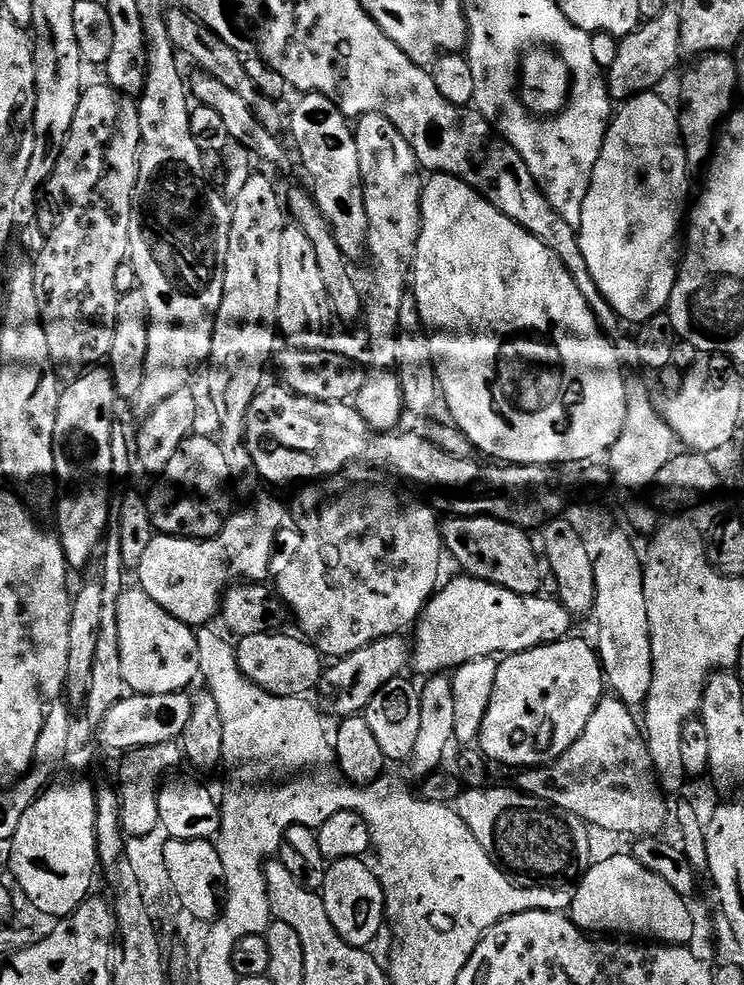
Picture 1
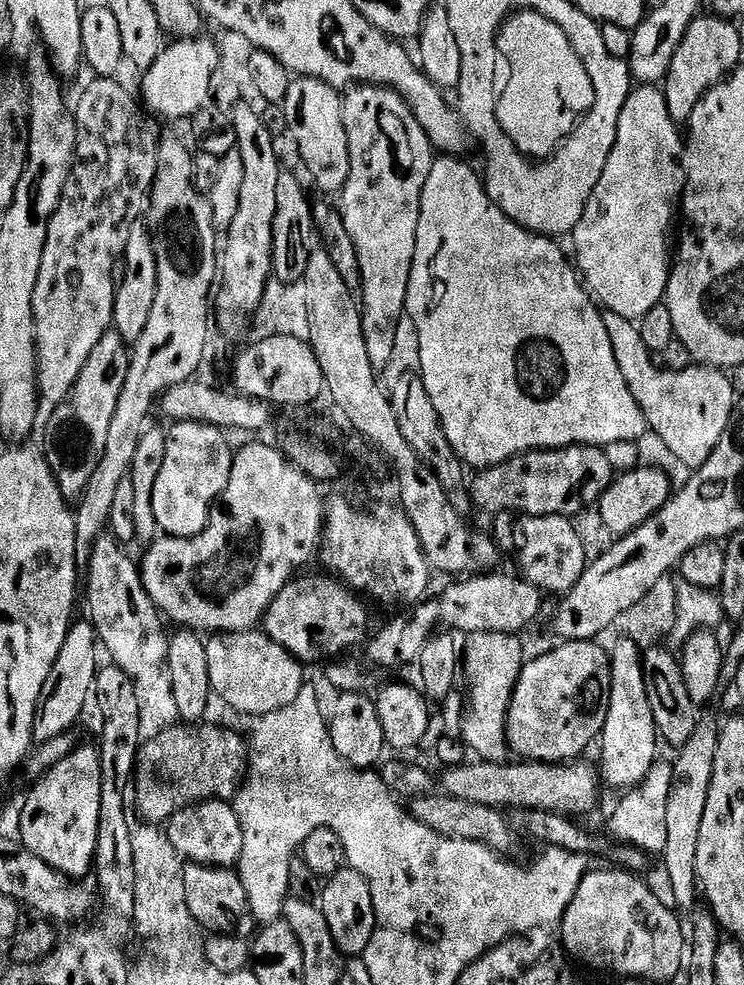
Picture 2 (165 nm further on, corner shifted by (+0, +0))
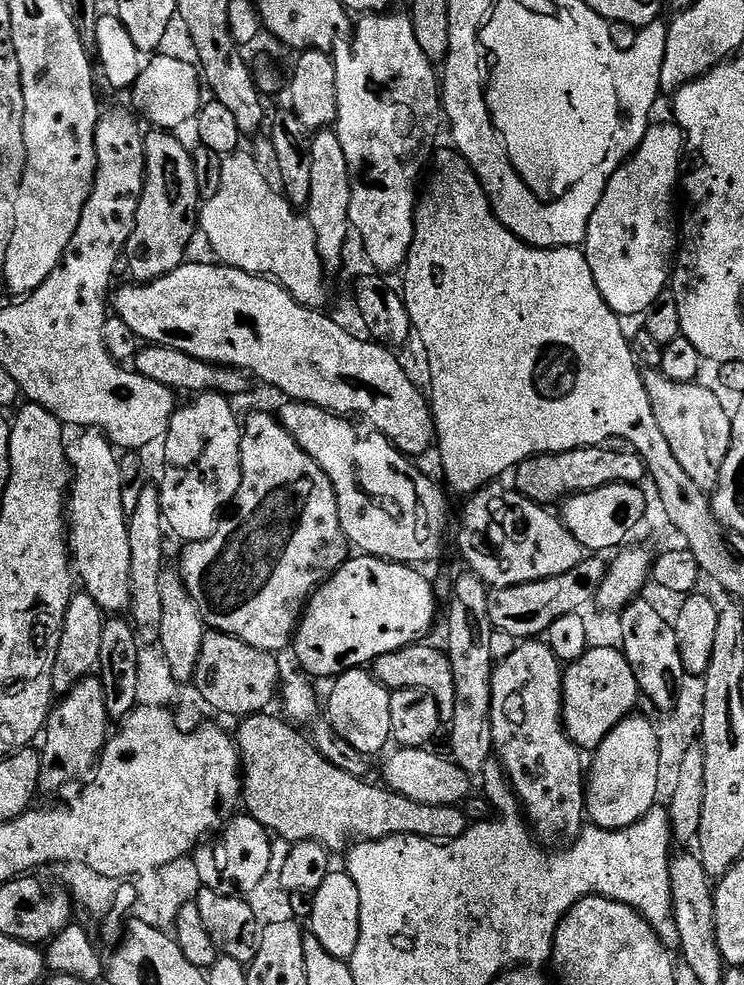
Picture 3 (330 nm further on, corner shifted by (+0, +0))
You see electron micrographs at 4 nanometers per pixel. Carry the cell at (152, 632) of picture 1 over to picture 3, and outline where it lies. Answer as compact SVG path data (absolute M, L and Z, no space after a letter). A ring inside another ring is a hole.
M84 430L79 433L80 441L70 448L70 468L74 475L70 480L70 495L66 500L66 535L70 541L70 556L74 561L74 572L77 577L84 579L83 591L88 593L105 614L124 614L129 611L132 602L130 590L130 538L128 537L128 517L122 506L122 474L120 473L120 456L117 449L108 441L107 436L99 430Z

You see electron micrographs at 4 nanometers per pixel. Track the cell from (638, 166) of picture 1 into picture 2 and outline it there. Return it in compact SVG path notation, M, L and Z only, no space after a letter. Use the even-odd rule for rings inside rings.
M656 86L633 87L626 98L626 106L622 106L622 114L618 118L618 134L614 142L614 150L610 150L610 158L606 162L606 170L602 170L602 178L598 178L598 186L594 186L578 226L570 233L570 240L576 243L575 267L578 269L583 283L586 285L587 291L591 293L595 303L601 309L618 314L627 320L638 322L646 314L650 314L650 310L654 310L654 306L658 306L663 301L664 292L668 288L668 276L672 273L674 263L673 257L670 255L670 248L668 252L668 231L672 228L672 219L678 216L678 205L681 203L684 195L686 168L682 163L682 157L685 155L685 152L686 144L682 139L681 129L674 122L674 118L670 118L670 110L666 106L666 98L663 91Z

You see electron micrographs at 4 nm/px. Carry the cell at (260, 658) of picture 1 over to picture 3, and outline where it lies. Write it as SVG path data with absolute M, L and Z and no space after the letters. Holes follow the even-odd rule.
M215 630L205 631L202 638L202 654L198 654L198 666L194 686L210 702L213 713L225 712L228 716L243 718L265 711L272 699L277 699L282 684L277 657L271 652L263 652L238 638Z

